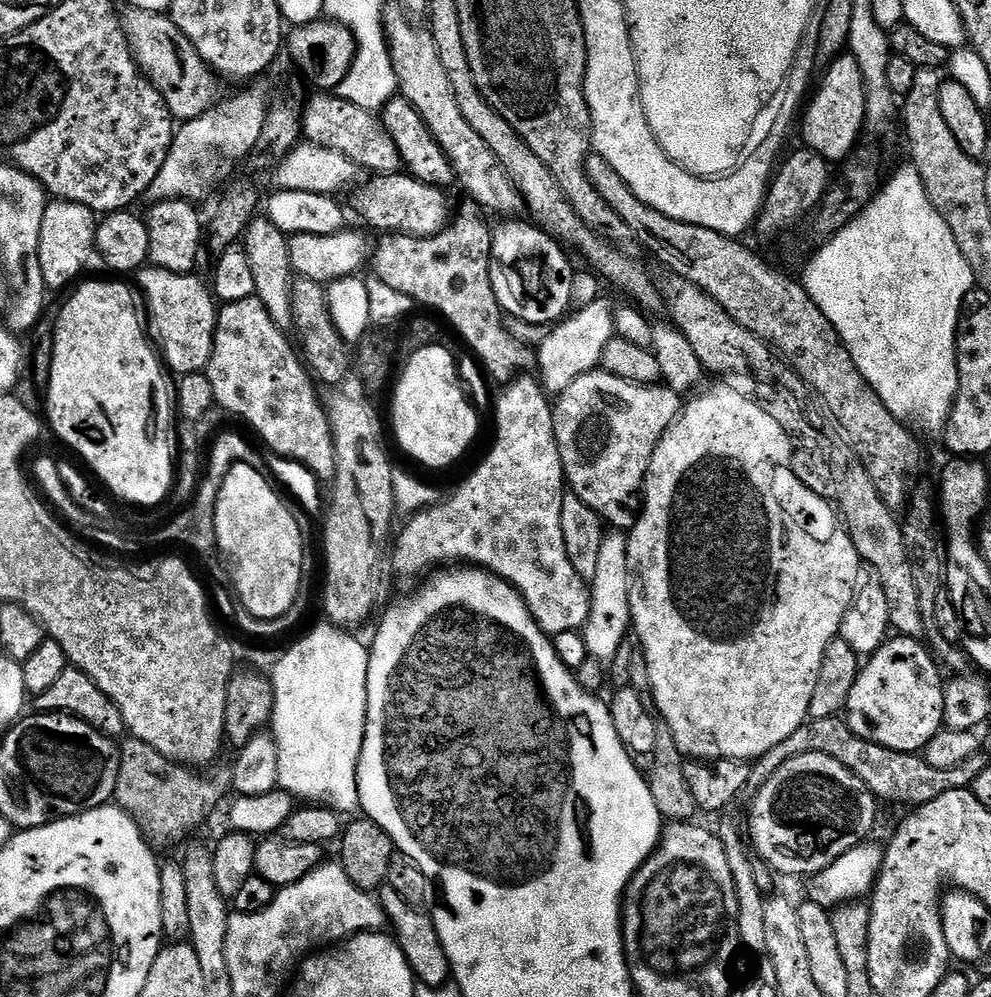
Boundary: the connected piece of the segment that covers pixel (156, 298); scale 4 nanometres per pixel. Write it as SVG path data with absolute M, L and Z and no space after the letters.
M155 266L141 268L135 273L134 280L135 291L144 295L144 308L148 311L146 332L163 367L169 373L172 371L176 378L201 373L212 352L218 315L218 304L209 285L205 281L203 284L196 274L167 272Z

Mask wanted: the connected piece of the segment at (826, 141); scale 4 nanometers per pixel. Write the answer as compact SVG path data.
M844 54L841 60L838 59L833 59L828 64L830 66L825 70L824 77L821 78L820 85L816 88L816 93L813 96L811 93L802 112L804 140L808 143L805 145L811 151L819 153L828 162L833 162L832 160L838 159L839 156L847 157L857 147L856 139L860 136L860 130L862 132L865 127L863 76L851 55Z

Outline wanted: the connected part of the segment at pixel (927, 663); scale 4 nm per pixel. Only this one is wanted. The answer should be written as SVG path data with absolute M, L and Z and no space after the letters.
M901 636L894 638L882 643L876 652L867 657L868 665L865 663L859 669L853 688L849 692L848 702L872 703L872 722L879 733L877 736L874 734L868 736L867 743L876 744L882 748L887 747L894 752L916 754L923 749L928 740L941 731L944 723L944 679L942 680L937 661L919 639Z

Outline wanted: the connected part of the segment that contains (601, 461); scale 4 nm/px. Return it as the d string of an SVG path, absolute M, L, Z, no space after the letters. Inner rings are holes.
M595 370L578 377L570 386L566 386L563 392L555 397L556 409L551 409L550 412L552 441L554 441L557 446L557 455L560 457L560 467L564 469L564 478L567 487L572 494L578 496L586 507L593 508L593 506L602 506L602 504L610 502L610 500L612 500L612 494L614 494L614 484L618 482L618 478L620 478L620 476L626 476L626 474L632 474L632 470L642 464L642 458L651 459L652 451L656 448L657 442L663 438L665 430L672 425L672 421L675 420L678 415L678 404L676 408L675 398L671 392L664 387L666 386L637 386L635 384L626 384L622 380L614 379L608 372Z

